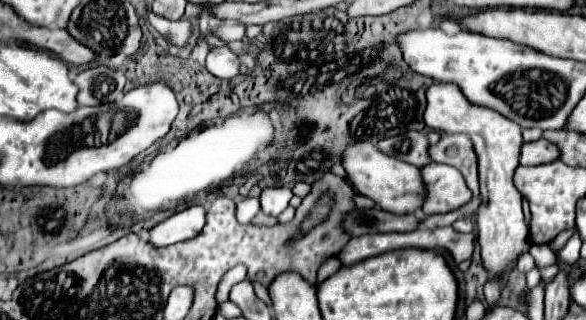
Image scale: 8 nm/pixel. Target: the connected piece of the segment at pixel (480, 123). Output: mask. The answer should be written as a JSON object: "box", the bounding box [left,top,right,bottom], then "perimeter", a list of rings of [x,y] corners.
{"box":[424,84,530,276],"perimeter":[[[432,84],[426,92],[428,106],[424,112],[424,122],[436,132],[468,134],[474,142],[478,154],[480,170],[480,196],[482,210],[478,210],[478,244],[482,252],[482,264],[490,276],[500,276],[510,272],[518,258],[530,250],[528,228],[524,224],[522,194],[514,188],[512,176],[518,168],[520,148],[522,148],[522,128],[510,118],[482,106],[468,104],[464,94],[454,84]]]}

